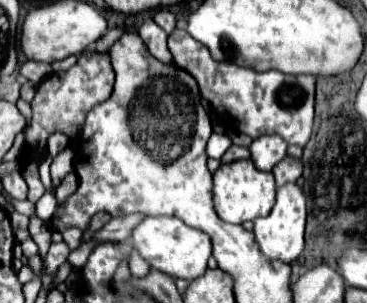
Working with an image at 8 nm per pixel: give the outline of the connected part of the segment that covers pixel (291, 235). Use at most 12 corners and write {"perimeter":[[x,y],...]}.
{"perimeter":[[282,185],[254,219],[266,259],[292,263],[304,249],[306,195]]}

